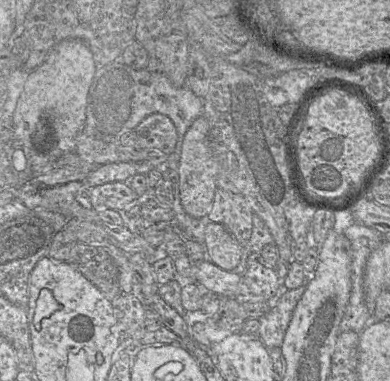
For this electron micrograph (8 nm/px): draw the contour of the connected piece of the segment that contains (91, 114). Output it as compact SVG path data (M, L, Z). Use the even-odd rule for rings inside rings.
M116 60L105 66L98 67L95 73L89 90L86 123L83 132L87 132L88 135L107 143L120 144L121 136L129 131L134 131L139 123L147 116L154 113L164 114L172 120L177 130L178 138L175 150L169 155L169 168L177 170L185 133L193 121L203 115L203 110L202 98L197 96L188 86L176 87L166 74L152 73L147 69L136 70Z

